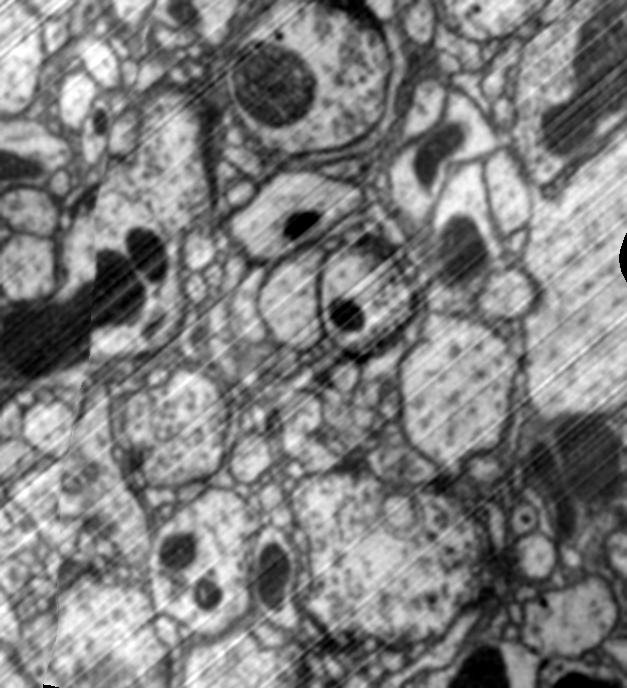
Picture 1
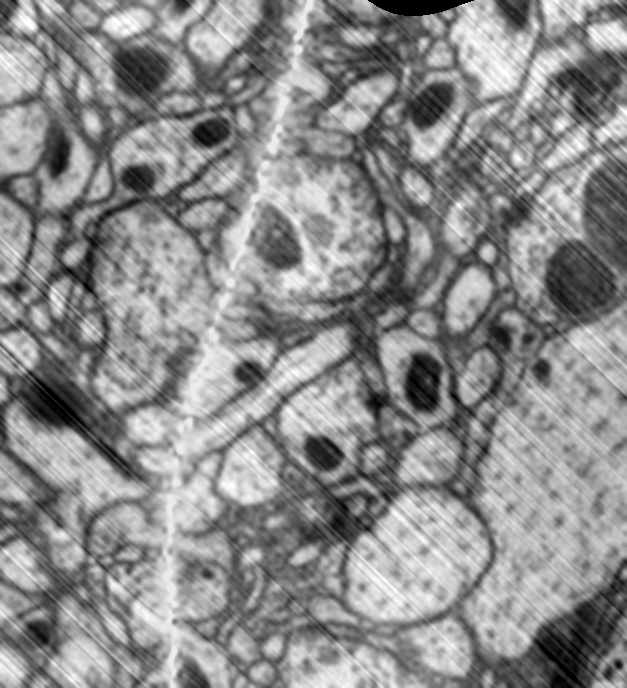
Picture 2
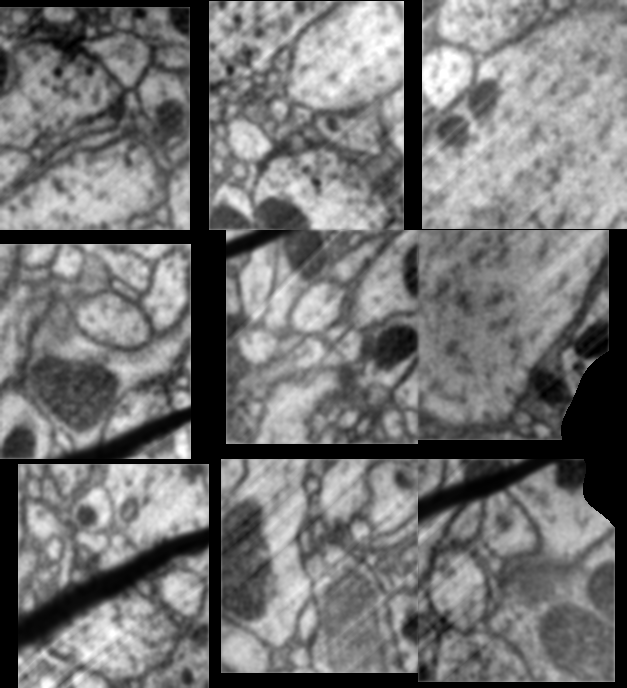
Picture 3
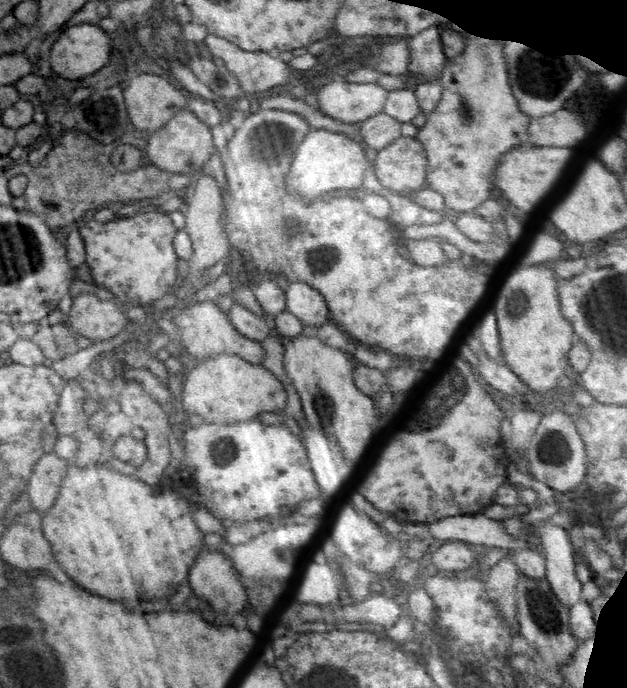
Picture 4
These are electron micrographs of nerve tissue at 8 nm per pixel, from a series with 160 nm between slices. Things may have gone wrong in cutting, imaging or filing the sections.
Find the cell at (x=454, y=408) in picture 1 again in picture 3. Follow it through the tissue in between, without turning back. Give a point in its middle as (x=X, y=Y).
(x=360, y=53)

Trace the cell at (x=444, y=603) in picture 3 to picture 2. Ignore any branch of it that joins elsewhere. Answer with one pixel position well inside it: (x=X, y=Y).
(x=469, y=297)

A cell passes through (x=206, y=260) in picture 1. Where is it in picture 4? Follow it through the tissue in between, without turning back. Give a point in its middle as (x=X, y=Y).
(x=300, y=300)

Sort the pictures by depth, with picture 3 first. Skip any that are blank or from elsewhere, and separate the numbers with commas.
3, 2, 4, 1

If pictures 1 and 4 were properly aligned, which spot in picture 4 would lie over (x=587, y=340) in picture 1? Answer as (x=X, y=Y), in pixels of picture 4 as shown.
(x=157, y=687)

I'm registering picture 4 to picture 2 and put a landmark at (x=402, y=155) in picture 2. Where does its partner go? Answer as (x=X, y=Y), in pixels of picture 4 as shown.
(x=480, y=550)

